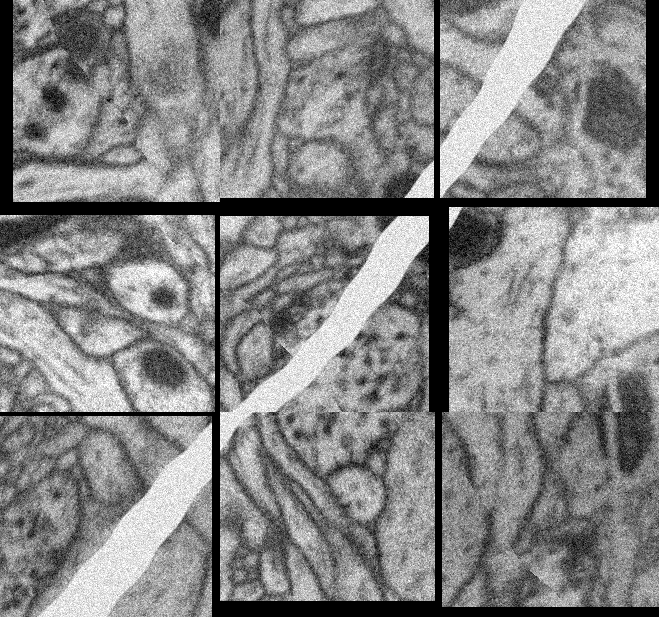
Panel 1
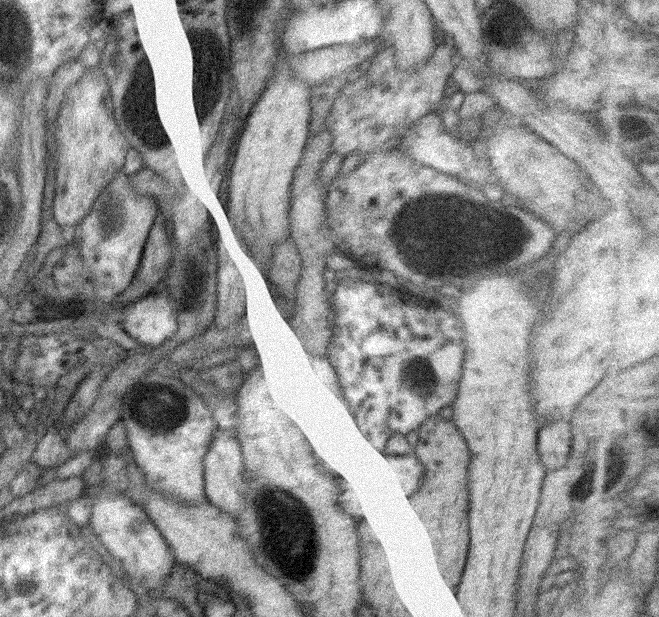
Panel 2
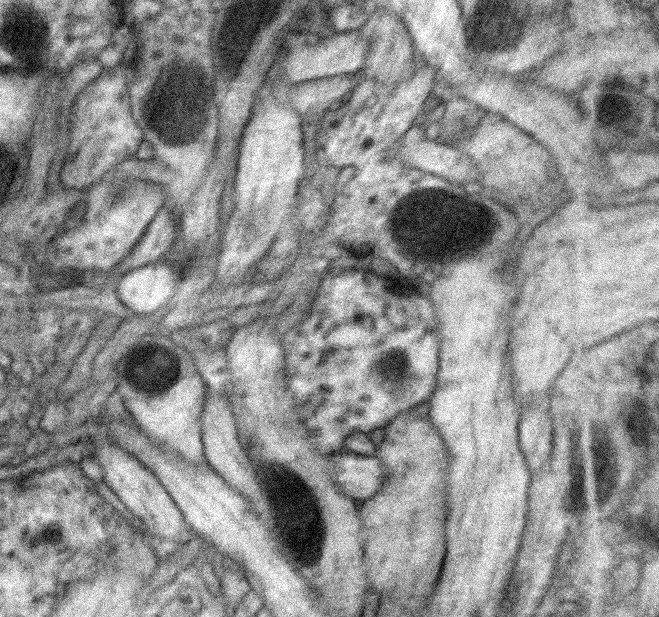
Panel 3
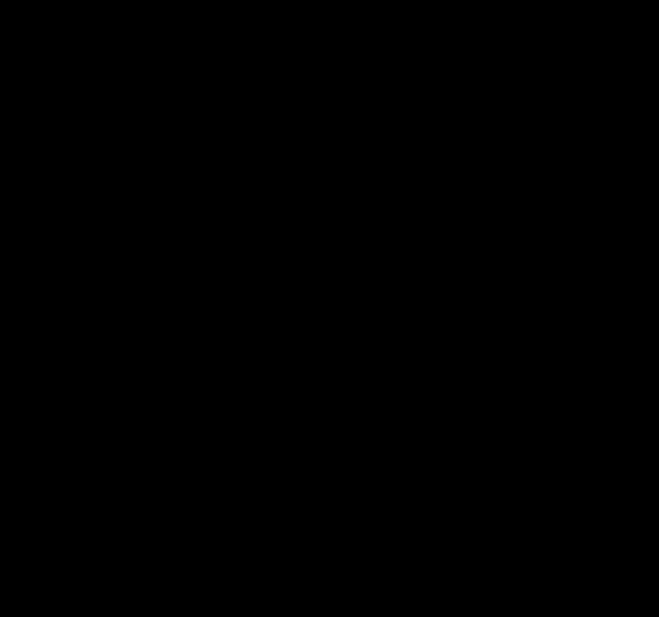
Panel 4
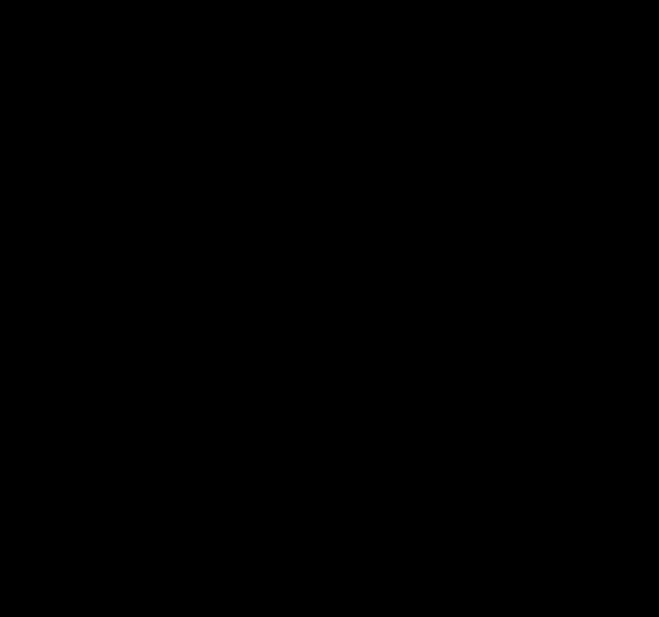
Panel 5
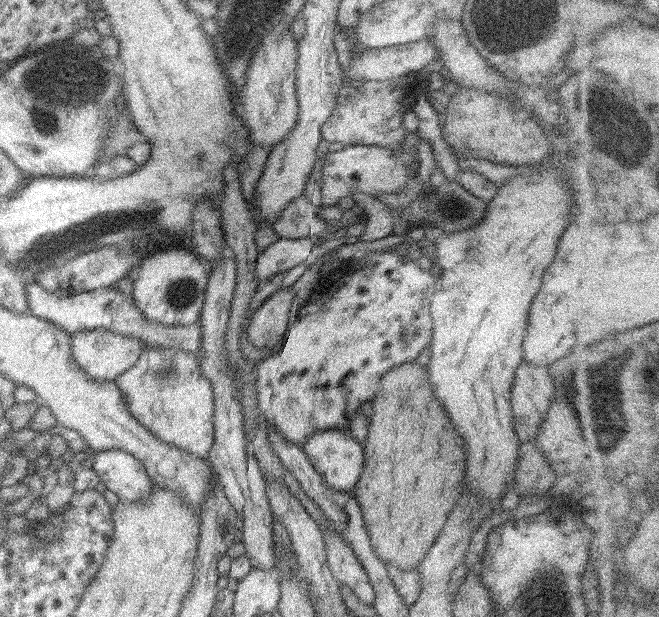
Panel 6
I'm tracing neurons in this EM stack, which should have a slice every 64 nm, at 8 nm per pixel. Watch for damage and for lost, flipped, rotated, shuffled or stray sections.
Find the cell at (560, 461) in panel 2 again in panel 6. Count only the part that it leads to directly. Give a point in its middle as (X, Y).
(534, 389)

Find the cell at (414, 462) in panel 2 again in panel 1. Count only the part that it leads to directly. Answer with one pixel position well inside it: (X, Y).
(362, 494)

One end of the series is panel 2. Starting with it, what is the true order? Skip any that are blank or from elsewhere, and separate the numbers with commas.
2, 3, 1, 6

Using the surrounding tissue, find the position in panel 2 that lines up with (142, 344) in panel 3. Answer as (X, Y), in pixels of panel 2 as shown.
(149, 379)

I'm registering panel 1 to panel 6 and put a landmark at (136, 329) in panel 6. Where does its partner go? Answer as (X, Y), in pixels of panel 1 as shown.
(119, 314)

